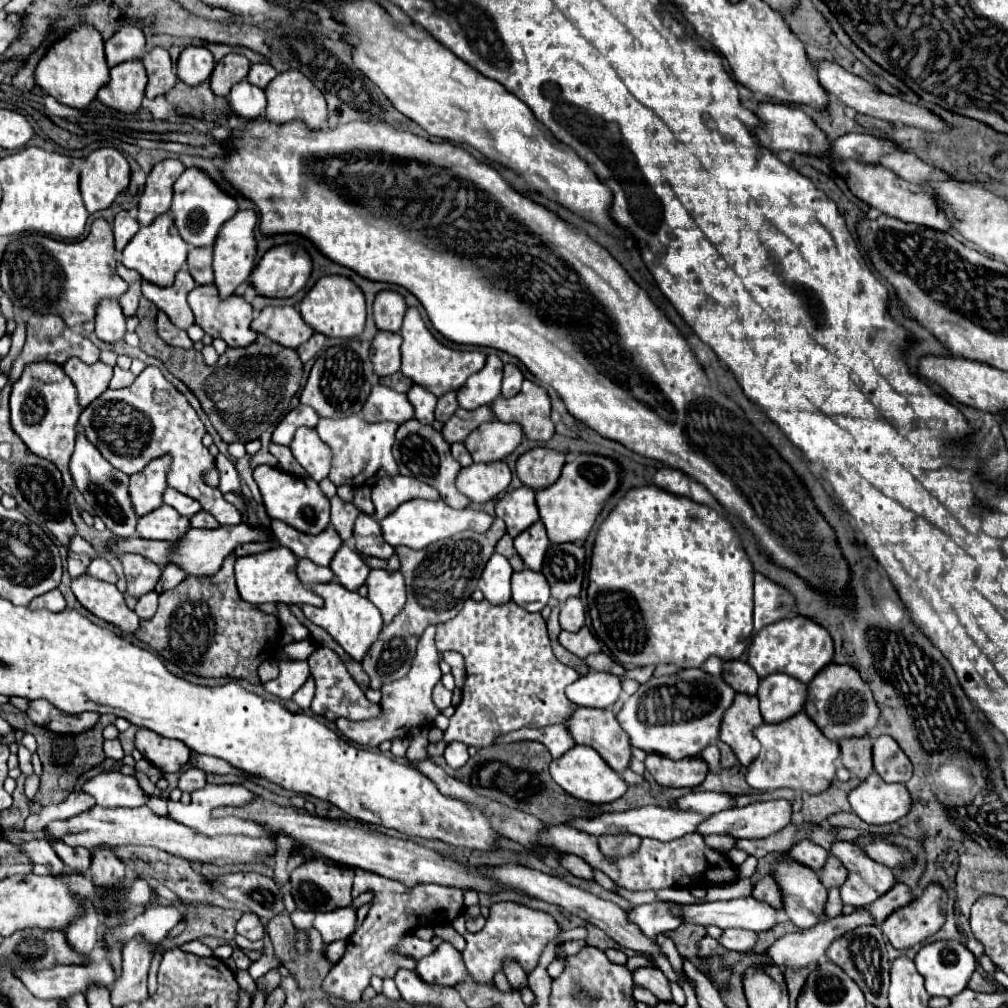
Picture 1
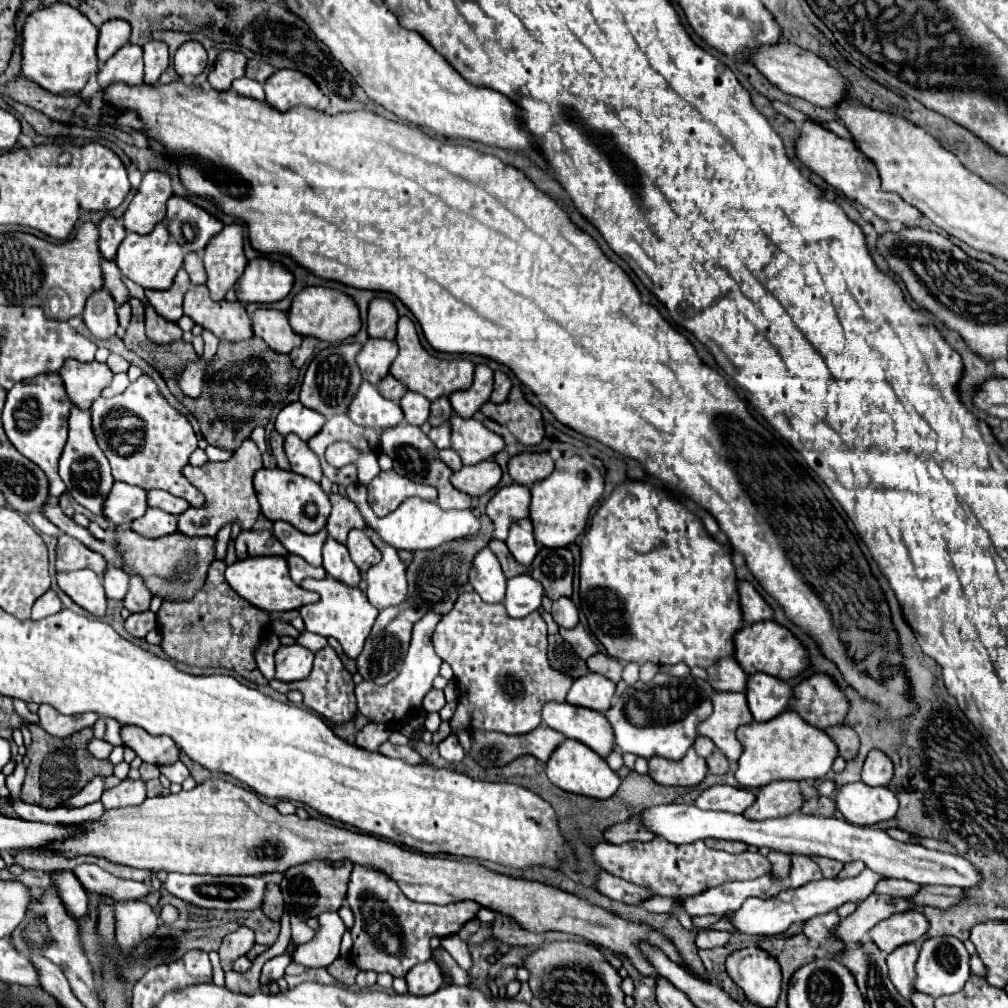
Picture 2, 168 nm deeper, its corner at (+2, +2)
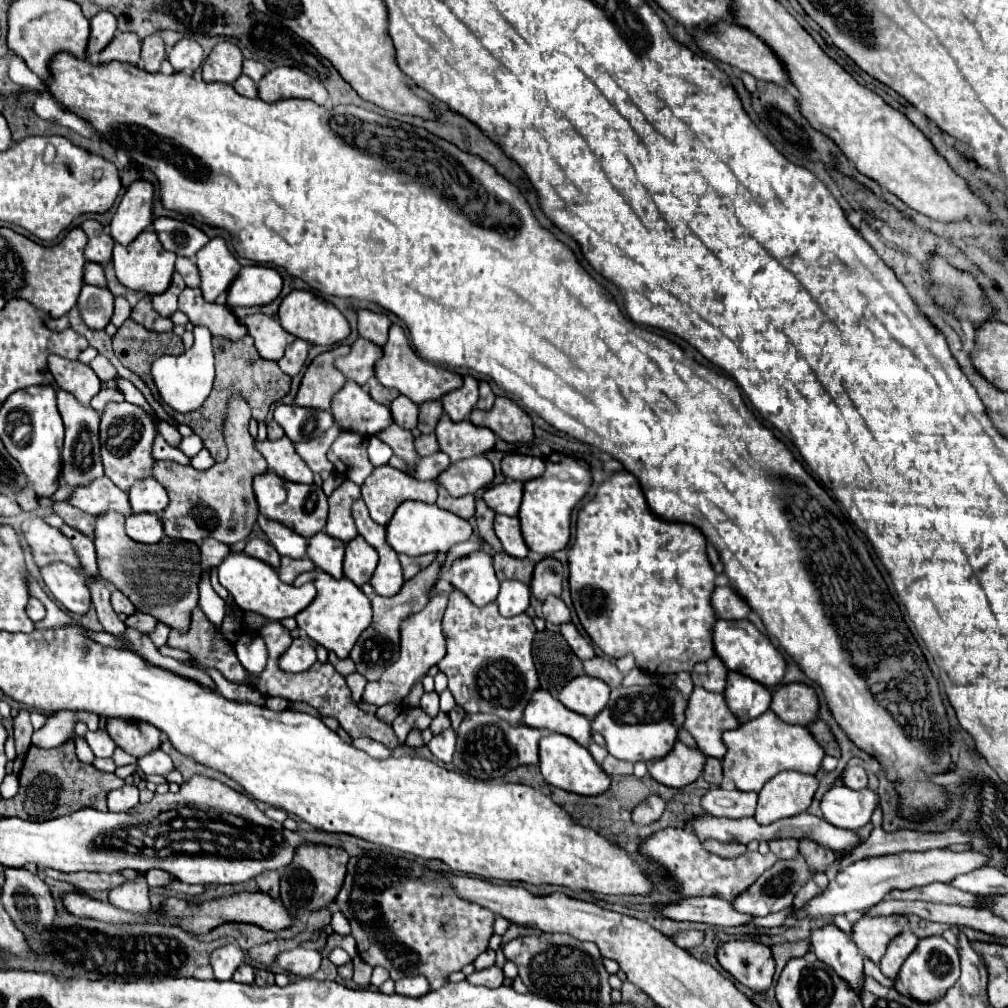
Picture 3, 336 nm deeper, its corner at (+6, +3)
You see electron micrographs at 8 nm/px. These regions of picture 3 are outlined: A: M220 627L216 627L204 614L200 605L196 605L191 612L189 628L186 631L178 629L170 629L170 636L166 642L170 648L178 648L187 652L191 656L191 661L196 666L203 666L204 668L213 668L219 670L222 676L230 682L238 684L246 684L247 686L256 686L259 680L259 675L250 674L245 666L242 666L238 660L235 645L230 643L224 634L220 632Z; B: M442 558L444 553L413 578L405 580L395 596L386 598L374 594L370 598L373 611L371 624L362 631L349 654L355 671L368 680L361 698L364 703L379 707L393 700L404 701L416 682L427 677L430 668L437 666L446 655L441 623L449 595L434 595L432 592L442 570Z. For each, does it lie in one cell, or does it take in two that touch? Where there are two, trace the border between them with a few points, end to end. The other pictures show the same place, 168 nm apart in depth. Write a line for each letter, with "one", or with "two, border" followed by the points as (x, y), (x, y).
A: one
B: two, border (434, 596), (420, 611), (408, 615), (401, 622), (398, 657), (378, 678), (368, 681)

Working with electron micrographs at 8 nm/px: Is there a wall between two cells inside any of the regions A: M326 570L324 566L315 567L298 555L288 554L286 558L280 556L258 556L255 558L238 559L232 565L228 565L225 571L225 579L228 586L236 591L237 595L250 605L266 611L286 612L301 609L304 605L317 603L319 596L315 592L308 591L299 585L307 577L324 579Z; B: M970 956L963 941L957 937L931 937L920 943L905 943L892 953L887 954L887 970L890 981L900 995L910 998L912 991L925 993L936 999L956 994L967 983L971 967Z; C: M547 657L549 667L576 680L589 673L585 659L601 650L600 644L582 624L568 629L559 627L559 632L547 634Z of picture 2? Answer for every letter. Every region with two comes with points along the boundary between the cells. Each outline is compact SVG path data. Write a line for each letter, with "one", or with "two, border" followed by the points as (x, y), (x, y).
A: two, border (286, 558), (289, 577), (298, 584)
B: two, border (920, 943), (914, 965), (913, 988), (915, 990)
C: two, border (559, 632), (573, 650), (584, 660)

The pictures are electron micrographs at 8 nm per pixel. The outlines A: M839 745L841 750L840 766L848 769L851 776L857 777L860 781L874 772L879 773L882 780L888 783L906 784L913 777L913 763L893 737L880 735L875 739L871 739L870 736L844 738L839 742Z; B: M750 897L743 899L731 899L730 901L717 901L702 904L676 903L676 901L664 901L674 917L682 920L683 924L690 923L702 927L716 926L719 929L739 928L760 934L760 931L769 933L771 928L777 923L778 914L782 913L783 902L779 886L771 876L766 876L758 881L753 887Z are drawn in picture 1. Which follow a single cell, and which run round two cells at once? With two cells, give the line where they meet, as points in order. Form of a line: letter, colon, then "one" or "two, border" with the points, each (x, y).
A: two, border (872, 739), (871, 758), (874, 771)
B: two, border (751, 896), (766, 902), (778, 913)

